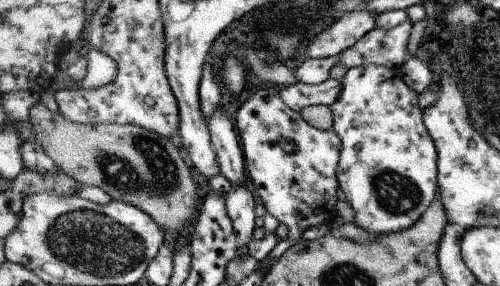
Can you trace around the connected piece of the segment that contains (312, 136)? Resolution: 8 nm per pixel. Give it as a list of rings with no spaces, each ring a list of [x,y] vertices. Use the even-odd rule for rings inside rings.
[[[270,87],[268,89],[259,89],[251,99],[247,100],[239,111],[237,112],[236,119],[237,126],[236,131],[238,132],[238,137],[241,138],[241,147],[242,152],[244,153],[244,162],[246,163],[246,171],[247,171],[247,179],[250,182],[253,182],[254,190],[257,190],[257,195],[260,203],[267,209],[267,213],[275,217],[279,223],[285,224],[289,229],[289,235],[284,240],[280,240],[271,250],[271,253],[268,255],[271,260],[280,259],[284,253],[289,249],[289,246],[292,246],[301,236],[303,236],[303,232],[307,230],[307,228],[311,228],[311,226],[317,226],[317,224],[322,224],[323,222],[327,223],[327,220],[333,221],[329,218],[329,214],[333,214],[333,212],[323,212],[321,214],[321,206],[317,204],[317,202],[323,202],[323,210],[331,210],[329,206],[325,206],[325,200],[333,200],[333,206],[335,206],[335,196],[337,196],[337,188],[339,188],[339,163],[340,163],[340,153],[343,149],[343,140],[340,139],[340,136],[336,134],[336,131],[333,129],[329,130],[319,130],[316,127],[313,127],[311,124],[307,122],[296,111],[290,110],[287,106],[285,106],[285,102],[281,99],[280,92],[276,90],[274,87]]]

